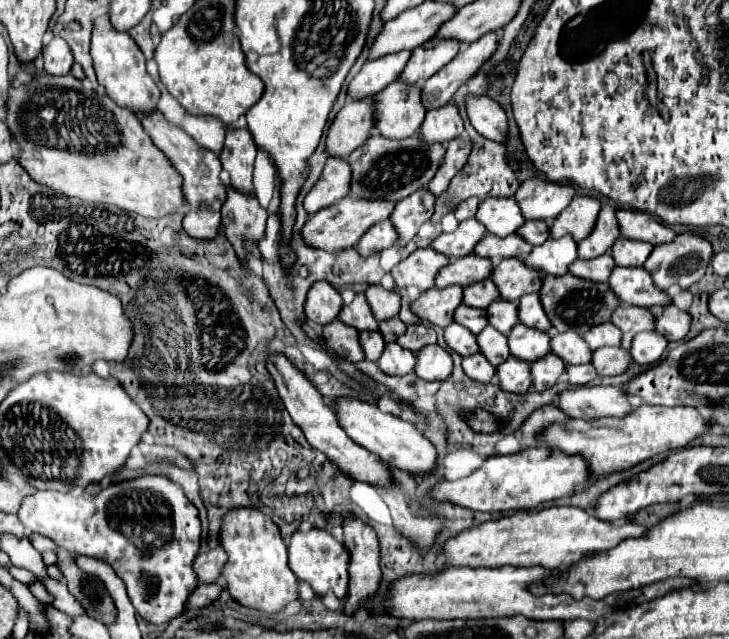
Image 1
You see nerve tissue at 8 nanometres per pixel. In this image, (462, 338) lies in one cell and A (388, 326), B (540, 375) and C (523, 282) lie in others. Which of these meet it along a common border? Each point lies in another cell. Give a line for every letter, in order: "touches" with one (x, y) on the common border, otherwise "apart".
A: apart
B: apart
C: apart

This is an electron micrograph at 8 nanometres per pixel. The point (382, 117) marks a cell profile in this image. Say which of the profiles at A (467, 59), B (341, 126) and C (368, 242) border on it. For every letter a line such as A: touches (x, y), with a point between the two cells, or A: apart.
A: touches (420, 99)
B: touches (373, 113)
C: apart

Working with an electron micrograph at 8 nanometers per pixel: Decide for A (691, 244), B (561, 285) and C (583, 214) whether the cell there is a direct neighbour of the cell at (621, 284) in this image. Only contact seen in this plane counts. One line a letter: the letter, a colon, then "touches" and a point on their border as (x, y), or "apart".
A: touches (653, 282)
B: touches (613, 293)
C: apart

